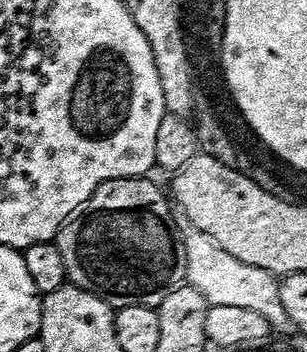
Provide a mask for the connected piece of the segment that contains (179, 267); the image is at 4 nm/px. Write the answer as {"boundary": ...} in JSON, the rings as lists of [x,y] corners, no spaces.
{"boundary":[[[151,177],[110,179],[102,183],[78,212],[60,227],[53,240],[59,246],[61,261],[65,261],[67,279],[74,286],[101,297],[115,309],[125,305],[158,308],[167,294],[184,282],[187,274],[185,249],[178,234],[173,233],[177,219],[171,216],[173,207],[165,191],[164,195]]]}

